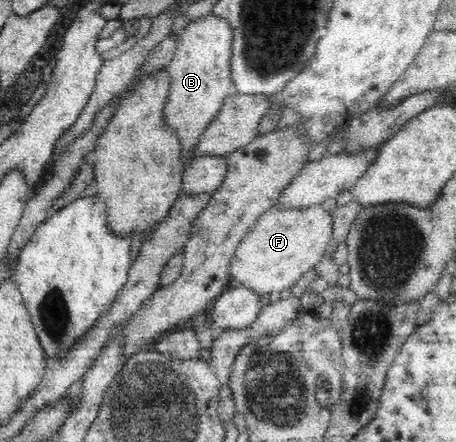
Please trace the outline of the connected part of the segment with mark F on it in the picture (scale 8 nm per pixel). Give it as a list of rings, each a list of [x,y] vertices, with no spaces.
[[[322,205],[306,208],[274,206],[258,218],[256,225],[240,242],[231,261],[230,276],[239,287],[248,288],[260,296],[281,293],[321,262],[332,243],[333,231],[334,216]]]

